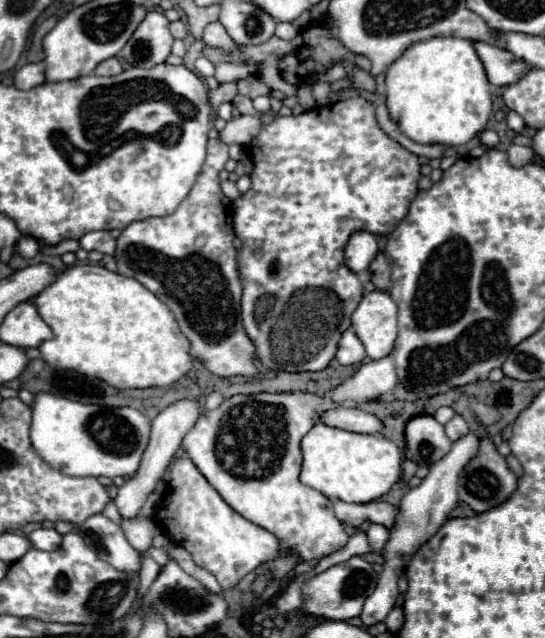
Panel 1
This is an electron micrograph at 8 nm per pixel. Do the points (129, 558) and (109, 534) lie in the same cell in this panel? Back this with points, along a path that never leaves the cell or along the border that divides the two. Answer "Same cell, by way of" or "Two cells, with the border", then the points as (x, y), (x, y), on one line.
Same cell, by way of (116, 547)

